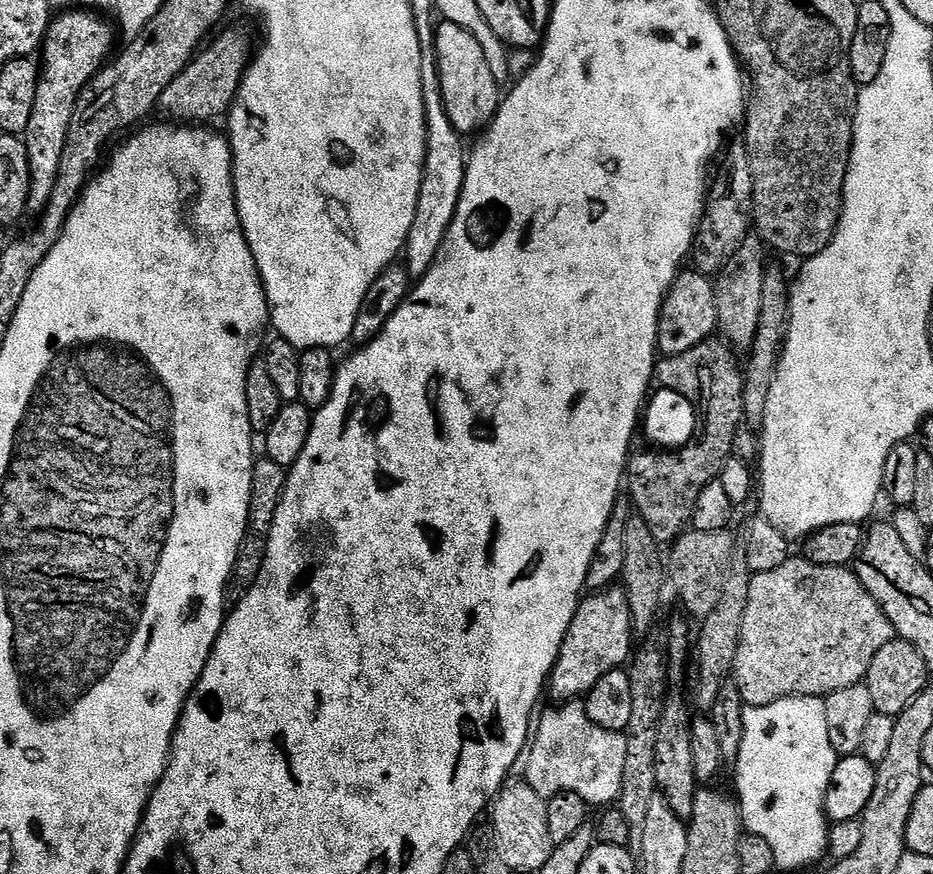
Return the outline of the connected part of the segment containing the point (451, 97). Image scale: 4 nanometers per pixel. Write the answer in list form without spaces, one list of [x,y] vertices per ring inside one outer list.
[[[440,22],[434,28],[436,34],[436,65],[442,86],[442,102],[450,122],[461,134],[479,133],[487,129],[500,111],[502,88],[496,85],[492,73],[493,61],[478,38],[463,26],[451,22]]]

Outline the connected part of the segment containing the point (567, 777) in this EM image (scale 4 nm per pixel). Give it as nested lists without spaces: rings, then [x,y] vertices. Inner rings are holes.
[[[564,702],[559,706],[552,706],[548,713],[540,720],[540,725],[535,725],[534,735],[530,740],[530,747],[526,752],[526,761],[528,760],[528,776],[526,782],[531,786],[539,796],[549,797],[557,796],[563,792],[573,792],[582,797],[589,806],[596,806],[596,804],[604,804],[600,806],[612,806],[620,799],[620,787],[622,786],[622,770],[626,766],[626,738],[623,732],[611,732],[610,730],[602,730],[602,726],[594,726],[594,722],[590,722],[590,718],[586,714],[583,703],[580,702]]]

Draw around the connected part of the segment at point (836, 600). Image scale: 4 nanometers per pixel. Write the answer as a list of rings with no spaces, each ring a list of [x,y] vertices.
[[[790,558],[777,566],[775,570],[757,572],[750,582],[750,598],[746,602],[746,618],[742,618],[742,638],[738,638],[738,654],[732,667],[732,676],[738,694],[744,699],[749,708],[758,706],[770,706],[779,700],[785,700],[788,696],[818,696],[826,697],[834,690],[846,690],[846,686],[854,686],[861,683],[867,677],[870,670],[870,662],[874,662],[874,654],[886,646],[886,642],[894,639],[892,623],[886,618],[886,614],[874,602],[872,595],[862,586],[862,582],[856,577],[851,567],[835,568],[834,566],[818,566],[814,562],[803,558]]]

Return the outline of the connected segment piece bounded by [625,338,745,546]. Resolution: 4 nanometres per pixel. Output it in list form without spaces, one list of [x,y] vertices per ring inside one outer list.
[[[711,338],[686,350],[686,354],[677,356],[665,356],[656,365],[655,383],[661,388],[669,388],[685,395],[696,411],[696,432],[687,445],[675,450],[658,450],[652,452],[633,451],[628,458],[625,468],[626,488],[632,491],[630,504],[633,509],[646,522],[650,534],[661,545],[668,546],[680,537],[683,532],[689,531],[694,514],[694,502],[698,502],[698,494],[710,486],[710,482],[718,479],[722,466],[726,466],[728,460],[733,459],[732,447],[734,446],[734,434],[744,421],[743,410],[743,386],[744,373],[741,365],[736,365],[737,353],[723,339]]]

